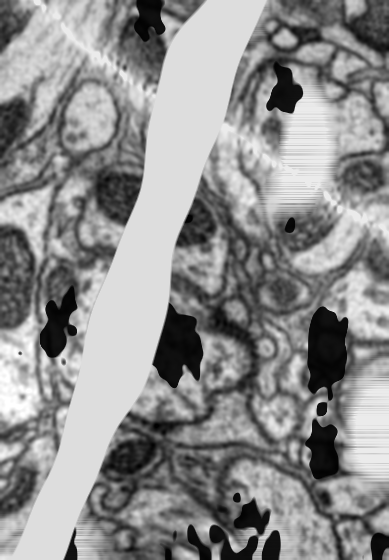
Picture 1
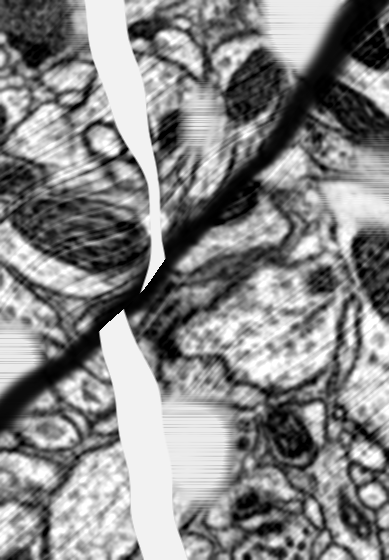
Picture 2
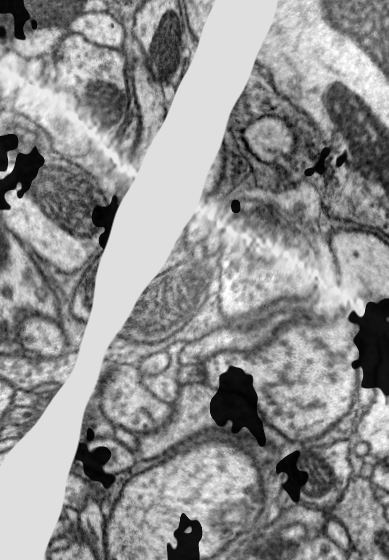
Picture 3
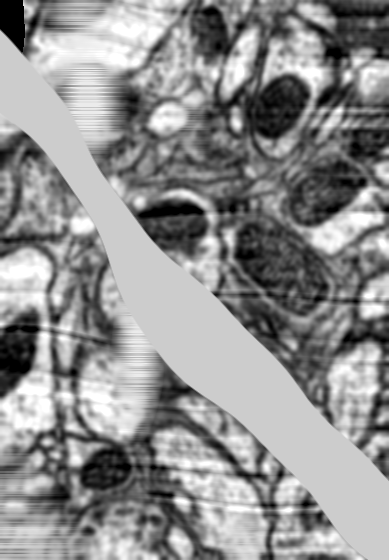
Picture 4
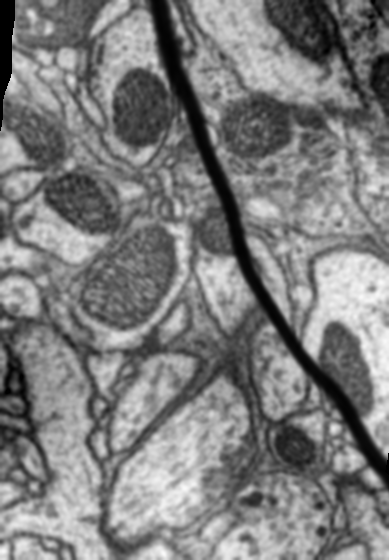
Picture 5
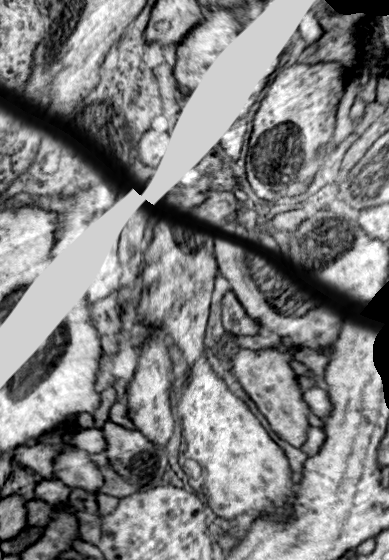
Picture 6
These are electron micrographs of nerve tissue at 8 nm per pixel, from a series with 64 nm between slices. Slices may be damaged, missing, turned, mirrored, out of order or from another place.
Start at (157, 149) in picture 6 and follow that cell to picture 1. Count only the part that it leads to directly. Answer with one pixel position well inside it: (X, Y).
(90, 117)

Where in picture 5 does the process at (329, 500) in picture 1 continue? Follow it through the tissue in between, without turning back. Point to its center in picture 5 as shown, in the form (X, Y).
(3, 494)

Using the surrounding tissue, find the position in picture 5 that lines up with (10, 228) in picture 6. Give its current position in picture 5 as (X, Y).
(361, 279)

